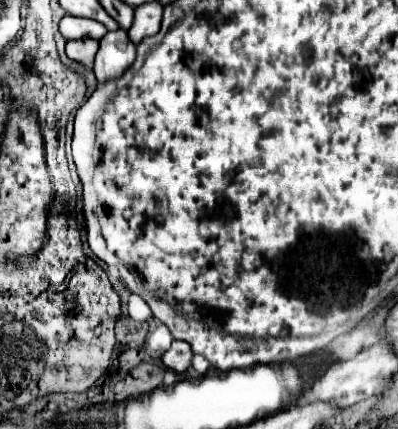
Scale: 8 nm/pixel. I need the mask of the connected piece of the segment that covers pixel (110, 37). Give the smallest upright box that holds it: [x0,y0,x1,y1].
[94,29,136,83]

